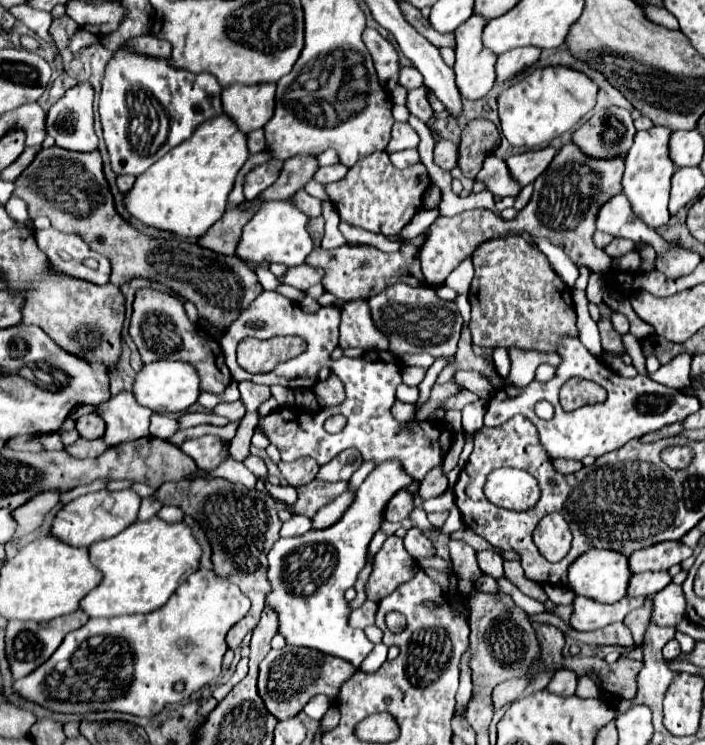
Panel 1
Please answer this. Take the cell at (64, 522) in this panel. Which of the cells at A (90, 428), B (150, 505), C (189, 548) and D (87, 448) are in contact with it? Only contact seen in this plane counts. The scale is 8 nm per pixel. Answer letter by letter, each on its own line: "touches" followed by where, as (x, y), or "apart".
A: apart
B: touches (138, 509)
C: touches (112, 535)
D: apart

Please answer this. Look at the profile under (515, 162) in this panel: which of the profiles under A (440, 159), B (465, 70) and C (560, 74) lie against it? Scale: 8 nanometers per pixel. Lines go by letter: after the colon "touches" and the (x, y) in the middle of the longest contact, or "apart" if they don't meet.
A: apart
B: apart
C: touches (540, 147)

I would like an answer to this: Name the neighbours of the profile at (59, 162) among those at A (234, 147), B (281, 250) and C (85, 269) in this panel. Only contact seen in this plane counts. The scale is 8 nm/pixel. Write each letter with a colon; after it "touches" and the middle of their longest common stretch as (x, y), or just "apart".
A: touches (183, 236)
B: touches (239, 259)
C: touches (88, 246)

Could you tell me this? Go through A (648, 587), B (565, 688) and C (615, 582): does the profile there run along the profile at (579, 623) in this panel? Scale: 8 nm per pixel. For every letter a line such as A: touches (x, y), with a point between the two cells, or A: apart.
A: touches (636, 596)
B: apart
C: touches (598, 601)

